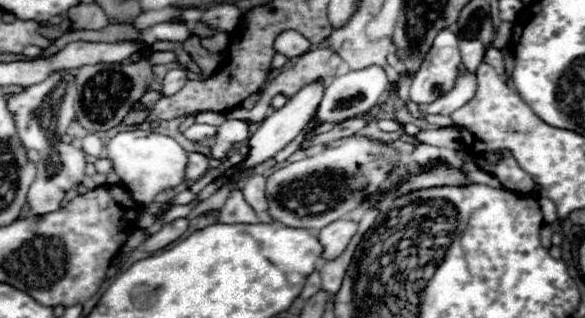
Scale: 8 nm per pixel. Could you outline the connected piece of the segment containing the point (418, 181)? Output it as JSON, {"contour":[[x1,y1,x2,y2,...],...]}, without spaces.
{"contour":[[437,163,433,167,429,167,423,173,417,175,407,175,407,177,399,177,399,181,393,185,393,179,387,179,387,185,383,185,383,189,379,189,379,193,375,193,375,197,371,197,371,201,379,201,383,203,389,197,399,197,403,193,411,193,411,189,431,189,431,187,443,187,443,185,467,185,467,173,461,167,455,167,451,163]]}

